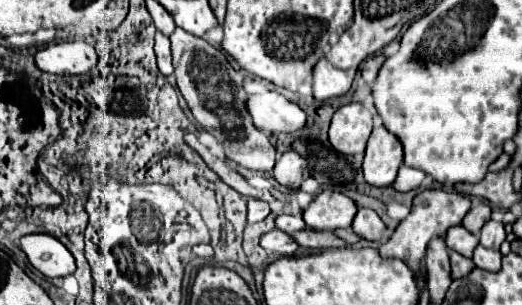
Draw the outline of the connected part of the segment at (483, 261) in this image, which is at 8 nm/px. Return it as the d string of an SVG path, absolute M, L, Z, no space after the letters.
M478 246L478 248L474 250L472 260L476 262L478 268L488 270L488 272L496 272L496 270L500 270L500 266L502 266L502 254L496 252L496 250L484 248L484 246Z

